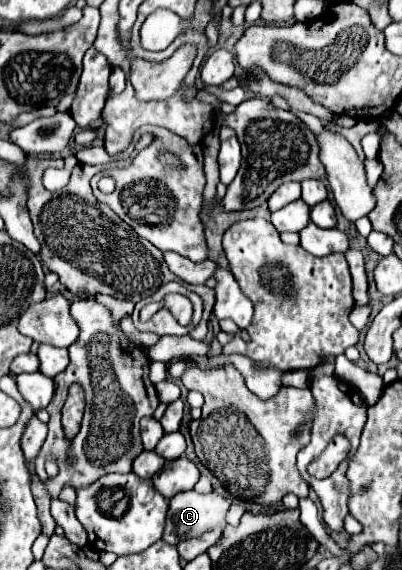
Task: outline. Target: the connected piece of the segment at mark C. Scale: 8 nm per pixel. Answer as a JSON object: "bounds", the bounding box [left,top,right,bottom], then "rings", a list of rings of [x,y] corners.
{"bounds":[163,491,231,545],"rings":[[[183,491],[177,493],[169,503],[169,517],[163,541],[177,545],[183,539],[201,537],[203,533],[225,527],[225,517],[231,503],[217,491],[197,493]]]}

